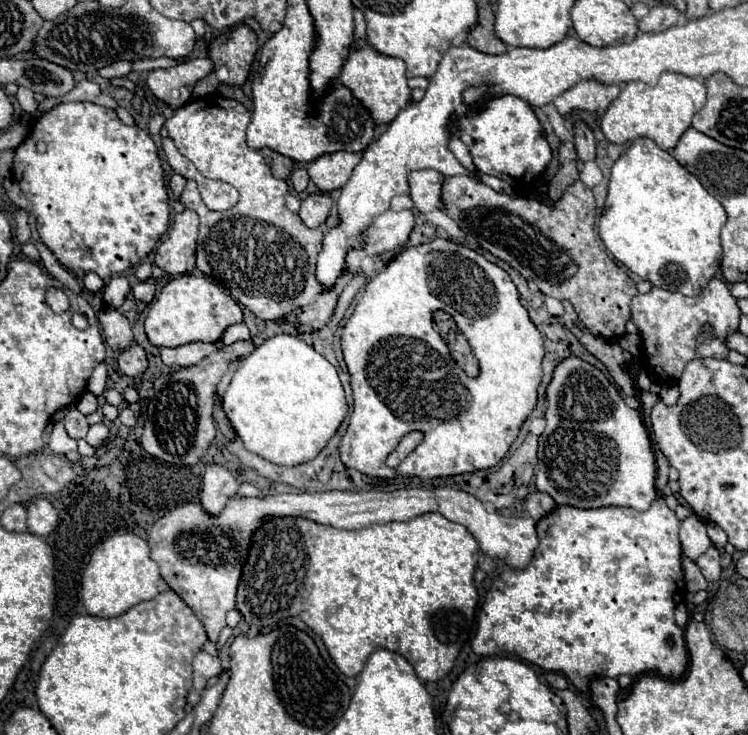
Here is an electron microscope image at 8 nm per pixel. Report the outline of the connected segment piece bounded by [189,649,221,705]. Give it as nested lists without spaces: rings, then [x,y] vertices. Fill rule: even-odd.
[[[203,649],[193,657],[193,689],[189,693],[189,705],[197,705],[201,691],[205,689],[207,681],[221,673],[221,661],[215,655],[205,653]]]

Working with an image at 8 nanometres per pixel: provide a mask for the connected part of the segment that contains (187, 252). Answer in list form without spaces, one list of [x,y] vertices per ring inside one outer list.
[[[195,211],[177,213],[169,233],[157,245],[153,263],[171,275],[191,273],[196,267],[199,217]]]

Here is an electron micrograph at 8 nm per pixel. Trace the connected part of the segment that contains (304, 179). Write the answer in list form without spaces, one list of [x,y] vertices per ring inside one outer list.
[[[297,167],[297,169],[293,171],[293,175],[291,175],[291,185],[293,185],[293,189],[301,193],[301,191],[305,191],[307,183],[309,183],[309,175],[307,175],[307,171],[305,171],[303,167]]]

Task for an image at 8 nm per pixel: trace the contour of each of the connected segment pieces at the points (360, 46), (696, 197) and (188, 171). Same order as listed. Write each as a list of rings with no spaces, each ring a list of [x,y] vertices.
[[[363,39],[353,41],[349,55],[341,67],[339,81],[345,87],[349,87],[355,93],[355,97],[371,111],[377,127],[389,125],[395,113],[399,113],[399,109],[405,109],[411,103],[411,89],[405,77],[405,63],[397,57],[379,53],[369,45],[369,41],[363,41]]]
[[[641,137],[633,141],[611,167],[609,193],[599,219],[599,235],[609,253],[641,279],[647,279],[655,287],[667,291],[697,295],[709,283],[721,263],[719,233],[725,225],[725,219],[727,215],[723,205],[705,191],[695,175],[679,165],[669,151],[663,151],[651,139]]]
[[[163,137],[163,139],[161,139],[161,145],[163,145],[163,151],[165,151],[165,155],[167,155],[167,161],[169,161],[169,165],[173,167],[175,173],[179,173],[179,175],[183,175],[183,177],[199,177],[199,171],[195,169],[195,165],[191,165],[191,161],[187,161],[187,159],[179,153],[179,149],[177,149],[175,143],[171,141],[171,137]]]

